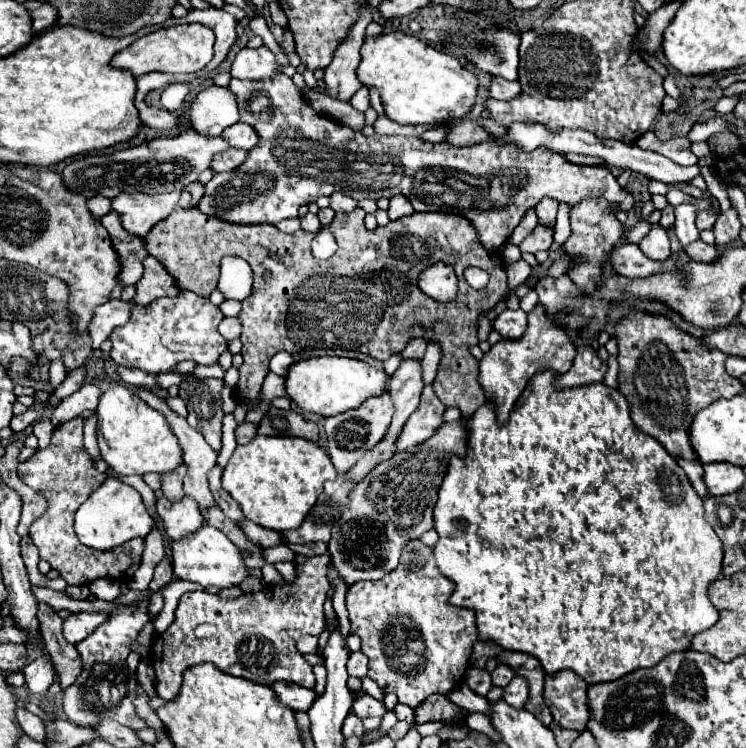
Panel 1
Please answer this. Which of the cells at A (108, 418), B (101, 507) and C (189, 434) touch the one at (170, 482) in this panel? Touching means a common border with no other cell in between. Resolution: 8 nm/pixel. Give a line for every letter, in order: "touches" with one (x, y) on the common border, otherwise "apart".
A: touches (173, 470)
B: apart
C: touches (183, 479)

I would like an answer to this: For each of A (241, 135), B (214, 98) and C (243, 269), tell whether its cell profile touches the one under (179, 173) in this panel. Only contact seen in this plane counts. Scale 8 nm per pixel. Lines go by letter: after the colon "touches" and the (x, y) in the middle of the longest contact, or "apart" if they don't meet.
A: touches (226, 140)
B: touches (204, 133)
C: apart

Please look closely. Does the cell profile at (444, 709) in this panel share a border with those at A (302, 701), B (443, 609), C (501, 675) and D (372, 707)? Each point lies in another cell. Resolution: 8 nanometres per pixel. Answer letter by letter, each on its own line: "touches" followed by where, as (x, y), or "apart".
A: apart
B: touches (430, 695)
C: apart
D: apart

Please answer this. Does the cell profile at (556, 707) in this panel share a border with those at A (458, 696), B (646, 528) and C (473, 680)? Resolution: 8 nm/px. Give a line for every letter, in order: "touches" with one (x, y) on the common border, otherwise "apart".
A: apart
B: touches (572, 672)
C: apart

